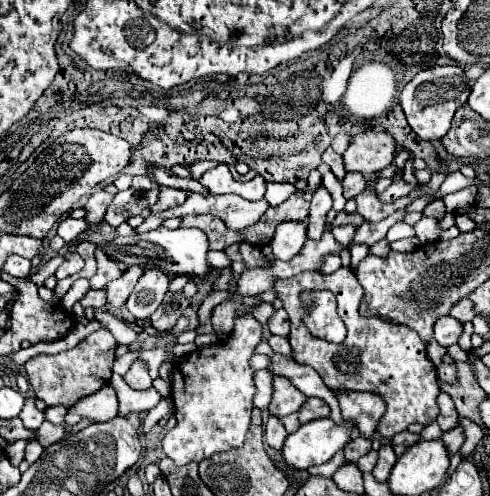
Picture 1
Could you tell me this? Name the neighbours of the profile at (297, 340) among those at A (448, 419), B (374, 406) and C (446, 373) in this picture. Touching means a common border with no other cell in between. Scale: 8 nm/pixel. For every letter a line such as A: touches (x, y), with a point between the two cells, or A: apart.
A: touches (437, 405)
B: touches (370, 392)
C: touches (437, 374)

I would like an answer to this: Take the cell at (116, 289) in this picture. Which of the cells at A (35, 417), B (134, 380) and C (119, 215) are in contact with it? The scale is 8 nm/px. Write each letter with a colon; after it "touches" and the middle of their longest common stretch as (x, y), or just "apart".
A: apart
B: apart
C: apart

